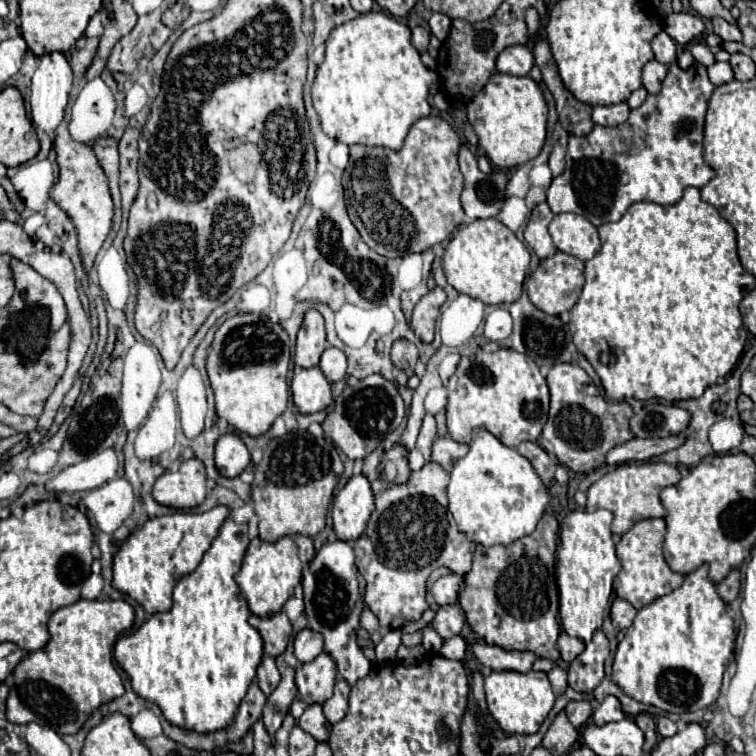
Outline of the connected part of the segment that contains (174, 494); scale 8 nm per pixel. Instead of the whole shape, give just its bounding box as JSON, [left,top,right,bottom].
[153,458,207,508]

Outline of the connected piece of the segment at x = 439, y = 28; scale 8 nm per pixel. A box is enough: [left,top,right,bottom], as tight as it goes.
[429,12,451,42]

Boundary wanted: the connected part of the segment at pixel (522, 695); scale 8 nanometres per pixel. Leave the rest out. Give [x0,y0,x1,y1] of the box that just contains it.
[485,672,555,734]

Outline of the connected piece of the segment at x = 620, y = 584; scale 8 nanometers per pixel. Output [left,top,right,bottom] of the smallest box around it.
[613,518,685,610]

